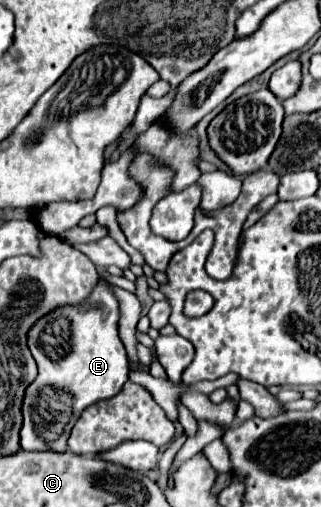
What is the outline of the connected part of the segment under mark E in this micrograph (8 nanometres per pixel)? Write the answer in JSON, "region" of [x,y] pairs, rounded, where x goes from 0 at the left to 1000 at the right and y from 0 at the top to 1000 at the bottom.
{"region":[[[312,548],[305,564],[280,580],[280,588],[249,604],[193,604],[162,619],[118,631],[87,655],[87,682],[118,718],[118,746],[81,769],[75,789],[75,840],[62,860],[69,888],[162,888],[206,892],[218,848],[249,824],[249,817],[293,793],[349,785],[374,773],[386,753],[399,750],[399,702],[380,686],[380,671],[368,667],[368,596],[349,572]]]}

